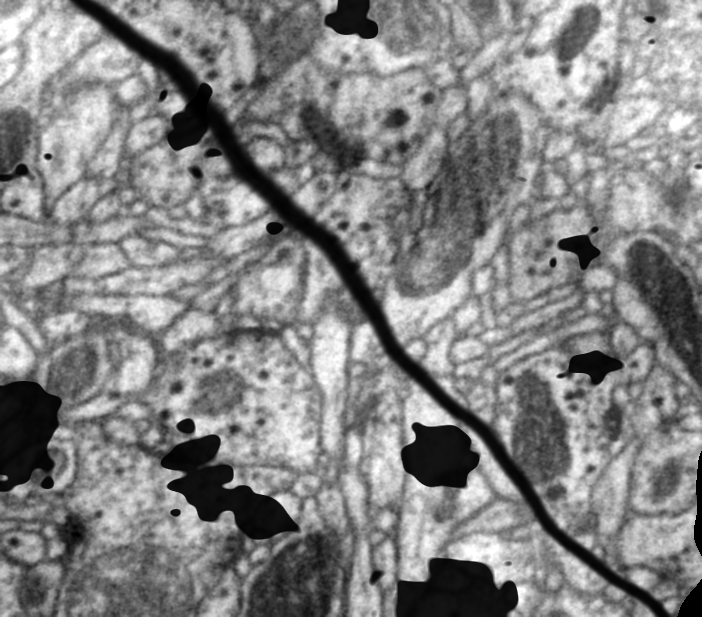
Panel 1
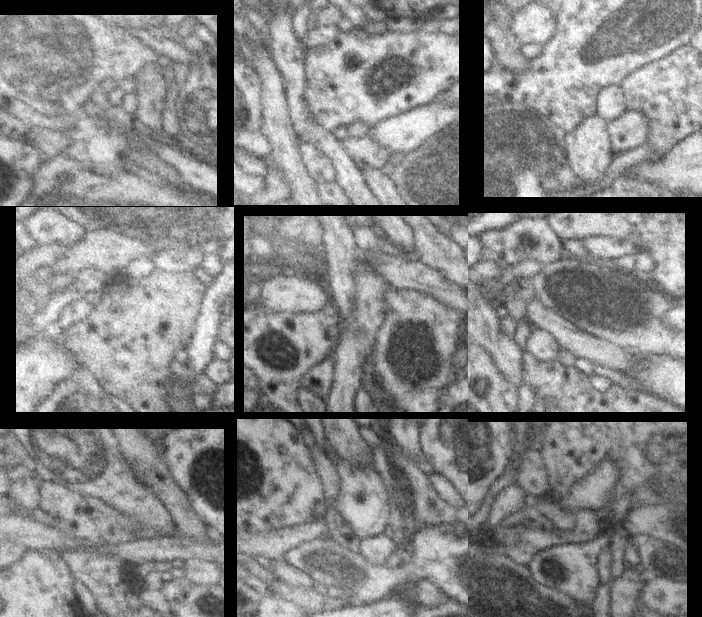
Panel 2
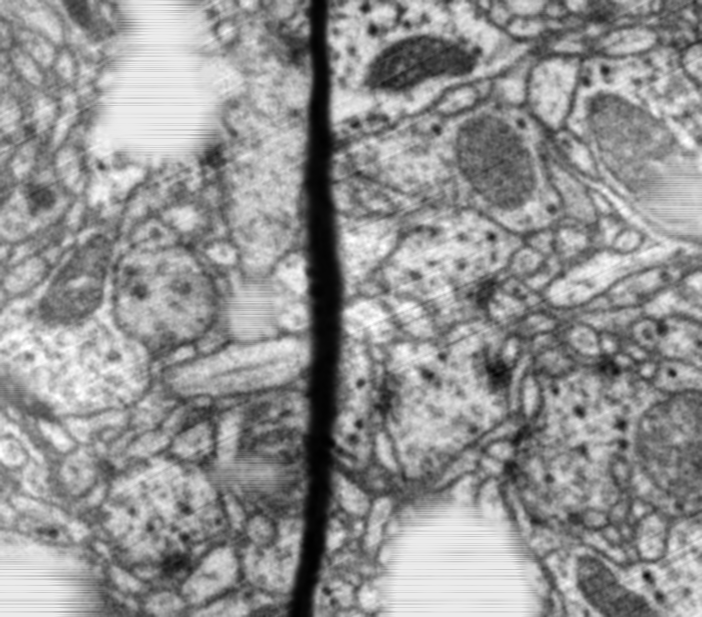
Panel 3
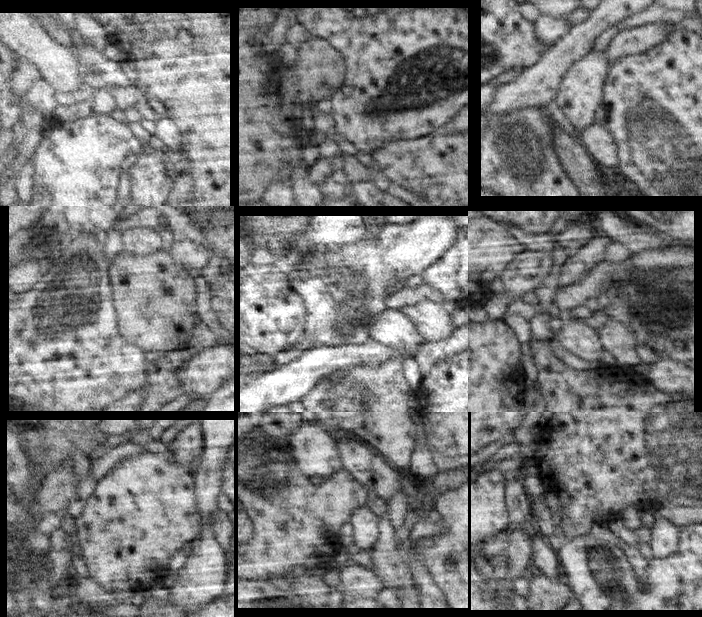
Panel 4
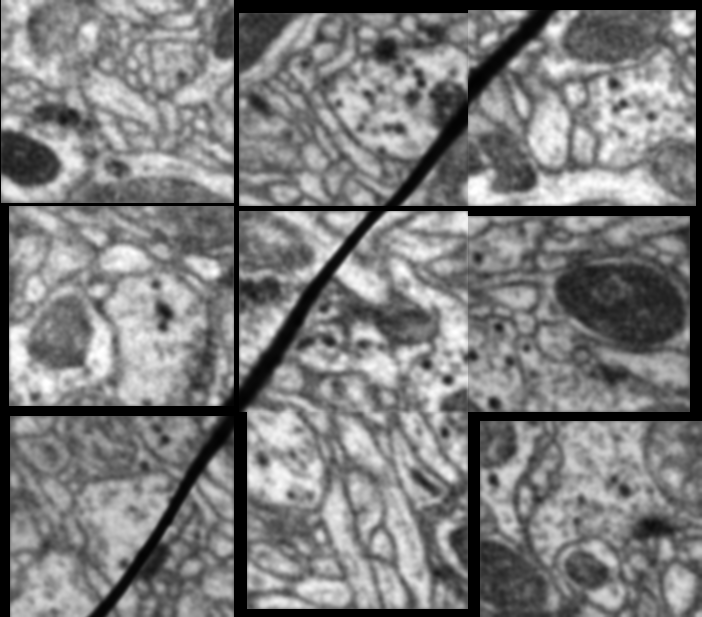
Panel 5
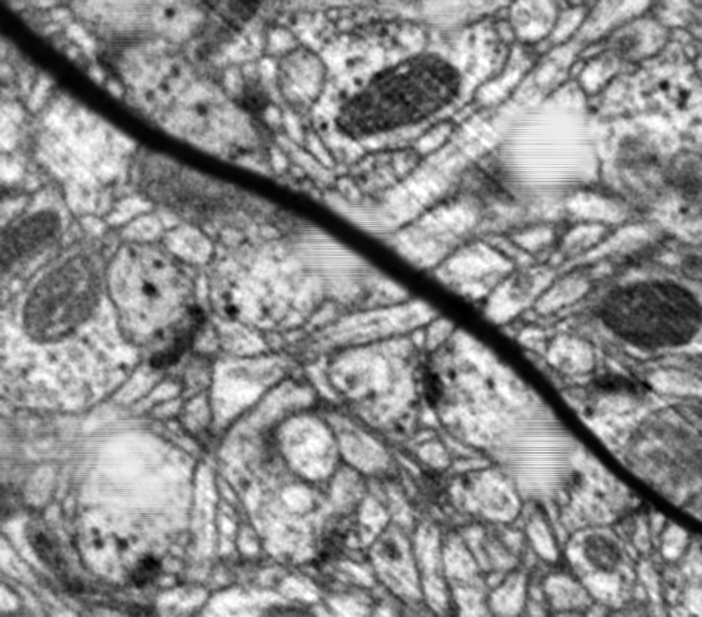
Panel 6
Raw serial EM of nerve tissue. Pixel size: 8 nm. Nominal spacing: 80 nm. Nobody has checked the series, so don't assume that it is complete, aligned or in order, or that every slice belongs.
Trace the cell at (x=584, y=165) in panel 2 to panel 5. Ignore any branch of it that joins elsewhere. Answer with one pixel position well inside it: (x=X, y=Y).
(x=549, y=134)

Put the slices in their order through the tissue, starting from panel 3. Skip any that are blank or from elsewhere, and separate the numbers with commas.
3, 4, 6, 1, 5, 2

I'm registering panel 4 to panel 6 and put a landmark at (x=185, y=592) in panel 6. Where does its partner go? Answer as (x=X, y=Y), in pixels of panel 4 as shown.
(x=188, y=606)

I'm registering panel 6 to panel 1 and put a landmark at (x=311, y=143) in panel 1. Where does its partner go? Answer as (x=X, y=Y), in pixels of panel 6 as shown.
(x=189, y=361)

